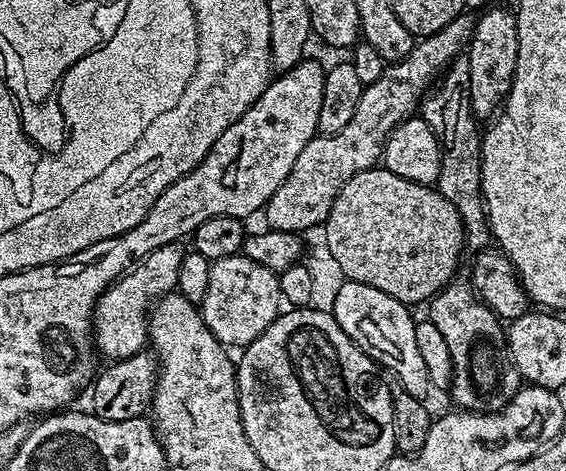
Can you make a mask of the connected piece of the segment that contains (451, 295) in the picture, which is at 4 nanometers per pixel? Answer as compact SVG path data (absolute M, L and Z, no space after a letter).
M459 272L443 289L438 290L429 299L427 308L426 317L433 324L437 324L437 329L441 332L442 338L449 344L449 354L453 359L453 376L451 377L449 395L451 394L452 400L456 402L454 405L458 409L474 410L480 405L478 403L478 396L480 397L480 395L477 393L475 381L471 379L473 361L471 341L474 340L475 334L482 332L483 322L492 321L491 307L476 295L472 279L468 275L466 278L463 272Z

